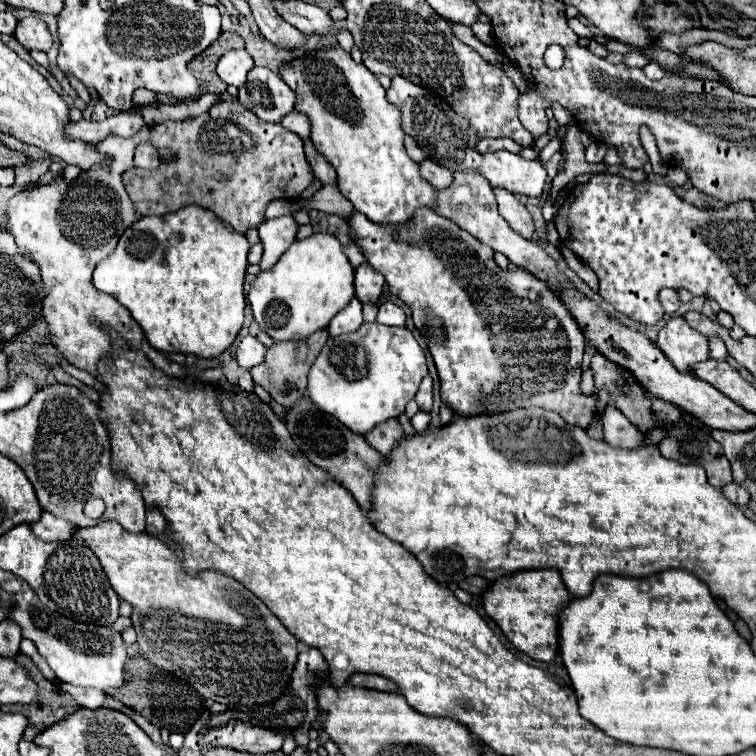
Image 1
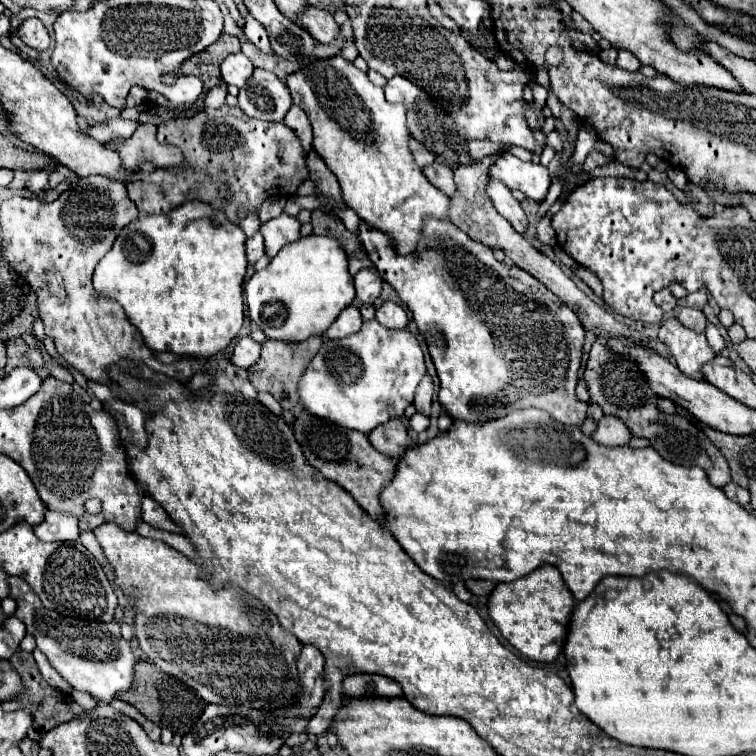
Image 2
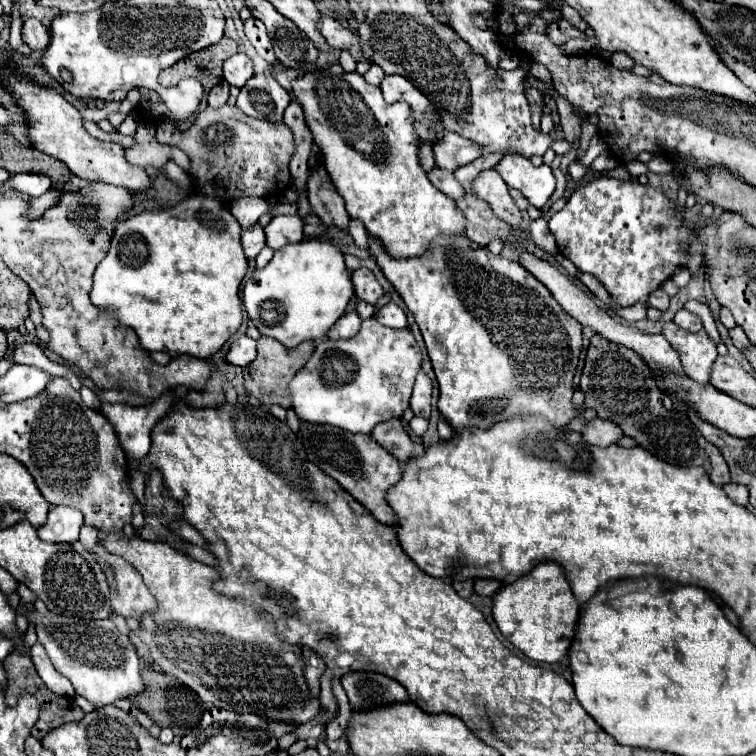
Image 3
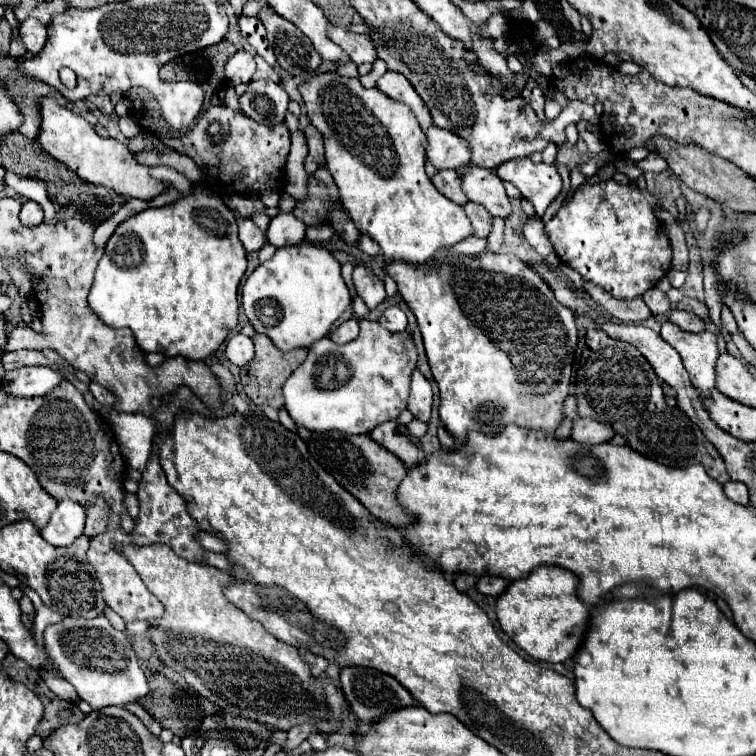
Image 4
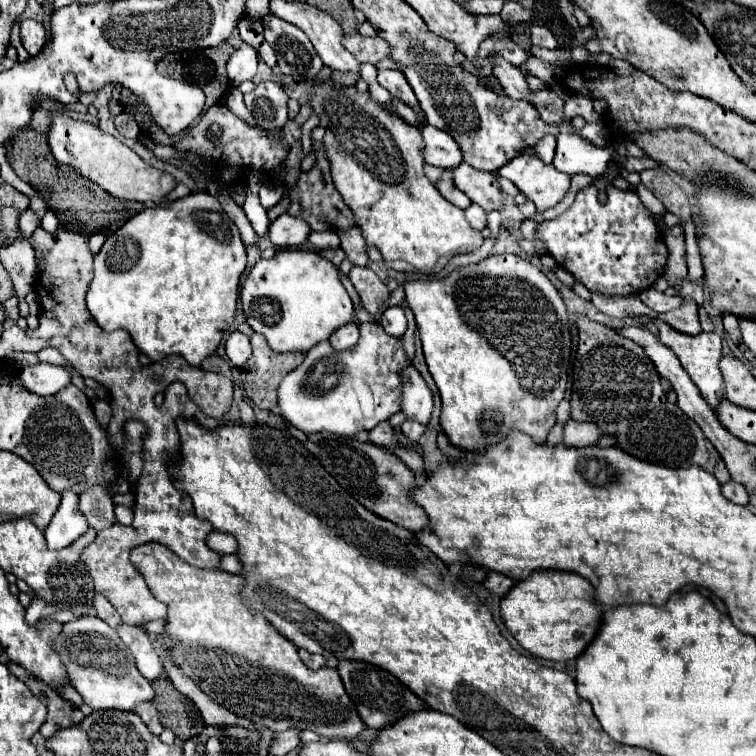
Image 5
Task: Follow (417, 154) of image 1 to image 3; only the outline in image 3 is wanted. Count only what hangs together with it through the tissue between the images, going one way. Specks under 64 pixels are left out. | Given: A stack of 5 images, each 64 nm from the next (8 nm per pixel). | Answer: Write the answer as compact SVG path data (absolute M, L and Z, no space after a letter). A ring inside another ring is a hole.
M418 144L418 158L420 158L420 166L430 172L432 166L436 166L434 162L434 152L432 152L432 146L430 144Z

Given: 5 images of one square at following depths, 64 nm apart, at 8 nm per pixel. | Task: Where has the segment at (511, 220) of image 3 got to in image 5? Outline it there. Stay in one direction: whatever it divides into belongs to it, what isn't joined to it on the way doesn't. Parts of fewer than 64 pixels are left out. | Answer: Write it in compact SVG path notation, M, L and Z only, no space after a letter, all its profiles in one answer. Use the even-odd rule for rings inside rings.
M462 162L454 168L454 182L474 204L480 204L486 212L502 208L502 190L496 174L480 172Z

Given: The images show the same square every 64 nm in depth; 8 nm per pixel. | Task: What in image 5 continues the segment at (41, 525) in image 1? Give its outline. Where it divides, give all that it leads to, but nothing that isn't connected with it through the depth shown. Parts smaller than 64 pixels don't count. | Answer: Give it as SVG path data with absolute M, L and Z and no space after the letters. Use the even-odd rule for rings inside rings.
M64 492L60 506L44 530L44 538L52 550L60 550L70 546L76 538L80 538L88 530L86 516L78 508L78 496L72 492Z

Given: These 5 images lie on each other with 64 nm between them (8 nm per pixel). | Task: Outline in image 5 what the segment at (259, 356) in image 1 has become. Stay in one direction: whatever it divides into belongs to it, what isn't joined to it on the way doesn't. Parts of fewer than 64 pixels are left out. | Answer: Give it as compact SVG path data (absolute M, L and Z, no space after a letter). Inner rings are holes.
M232 332L226 342L226 356L234 366L242 366L252 356L250 338L244 336L242 332Z

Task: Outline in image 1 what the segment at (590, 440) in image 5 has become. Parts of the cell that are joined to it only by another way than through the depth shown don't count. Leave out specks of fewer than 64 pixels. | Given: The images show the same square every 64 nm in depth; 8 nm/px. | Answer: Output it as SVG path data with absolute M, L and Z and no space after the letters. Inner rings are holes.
M608 404L608 408L604 410L602 426L606 442L616 448L634 450L640 448L646 440L646 434L642 434L614 404Z

